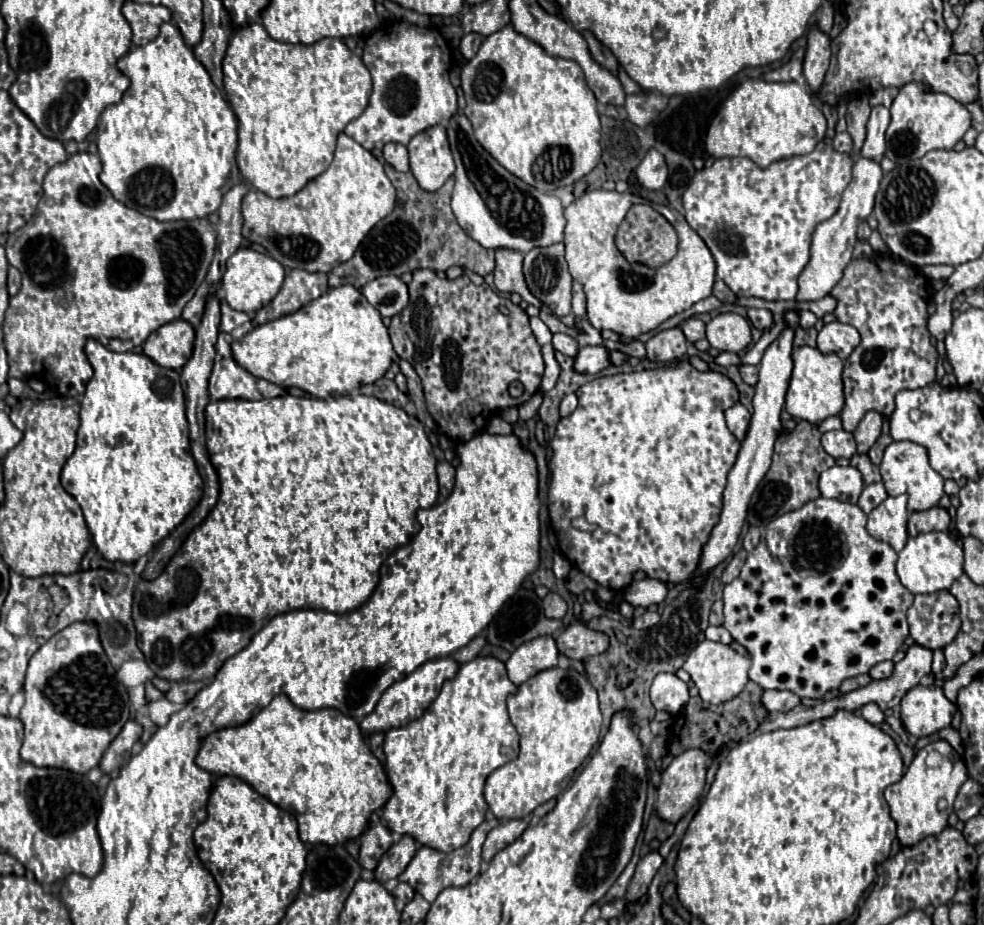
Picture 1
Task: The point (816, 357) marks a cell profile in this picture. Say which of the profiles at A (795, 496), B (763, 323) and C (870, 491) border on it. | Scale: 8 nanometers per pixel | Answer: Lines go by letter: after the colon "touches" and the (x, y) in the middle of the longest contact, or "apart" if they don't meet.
A: touches (808, 421)
B: apart
C: apart

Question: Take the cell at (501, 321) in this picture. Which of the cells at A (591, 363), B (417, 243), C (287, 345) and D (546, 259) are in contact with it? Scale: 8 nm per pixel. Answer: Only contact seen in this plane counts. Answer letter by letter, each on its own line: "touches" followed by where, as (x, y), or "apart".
A: apart
B: touches (425, 268)
C: touches (391, 343)
D: apart

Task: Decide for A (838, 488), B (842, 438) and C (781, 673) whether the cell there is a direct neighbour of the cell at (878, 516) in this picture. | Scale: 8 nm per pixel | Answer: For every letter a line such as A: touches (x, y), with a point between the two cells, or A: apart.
A: apart
B: apart
C: touches (877, 538)

